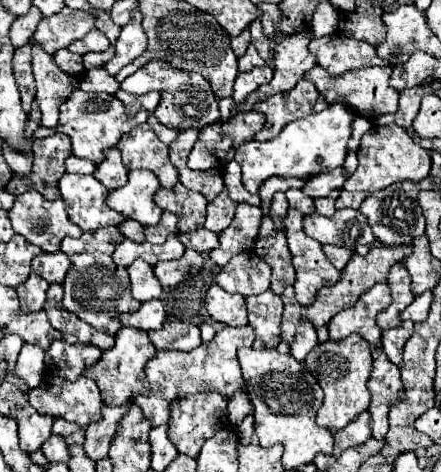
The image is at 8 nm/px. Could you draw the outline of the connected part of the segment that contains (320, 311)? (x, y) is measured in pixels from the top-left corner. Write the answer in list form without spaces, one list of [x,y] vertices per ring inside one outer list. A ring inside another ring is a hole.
[[[399,245],[399,247],[371,247],[367,255],[353,255],[347,263],[347,267],[341,271],[341,281],[337,281],[333,287],[323,287],[317,291],[317,297],[315,301],[309,305],[309,307],[303,307],[297,303],[295,299],[295,293],[293,293],[293,287],[287,287],[281,295],[281,299],[285,301],[285,313],[283,313],[283,323],[281,323],[281,339],[285,345],[289,345],[293,341],[293,335],[295,335],[295,327],[299,325],[297,321],[301,319],[309,319],[315,327],[323,327],[327,325],[341,309],[349,309],[357,303],[357,299],[367,293],[375,283],[383,283],[387,281],[387,273],[389,269],[399,263],[399,261],[405,261],[411,253],[411,245]]]

